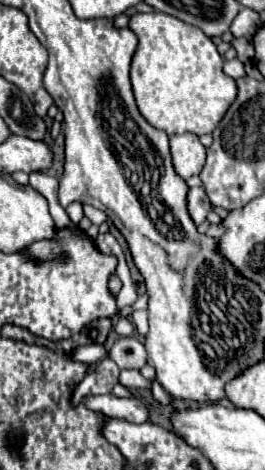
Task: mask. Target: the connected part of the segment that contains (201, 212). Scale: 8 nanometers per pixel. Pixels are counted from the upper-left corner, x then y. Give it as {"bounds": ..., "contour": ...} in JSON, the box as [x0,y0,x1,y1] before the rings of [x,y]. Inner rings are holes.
{"bounds":[187,188,211,226],"contour":[[[189,188],[189,192],[187,192],[187,212],[189,212],[191,220],[199,226],[205,220],[205,216],[209,214],[209,210],[211,210],[211,202],[209,202],[205,190],[203,188]]]}

